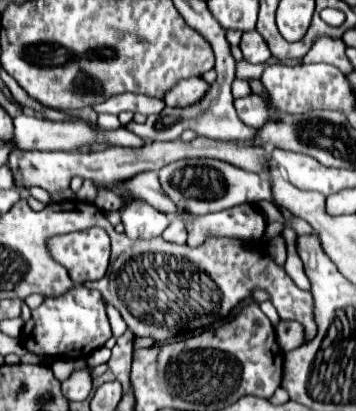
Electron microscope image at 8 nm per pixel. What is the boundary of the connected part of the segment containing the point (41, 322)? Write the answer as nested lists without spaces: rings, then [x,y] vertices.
[[[74,281],[74,287],[68,291],[68,295],[46,299],[38,309],[34,309],[30,321],[26,323],[26,331],[30,333],[22,335],[20,339],[28,351],[68,359],[86,359],[90,351],[100,349],[112,337],[106,317],[106,303],[102,301],[100,293],[86,289],[84,283],[78,281]]]

